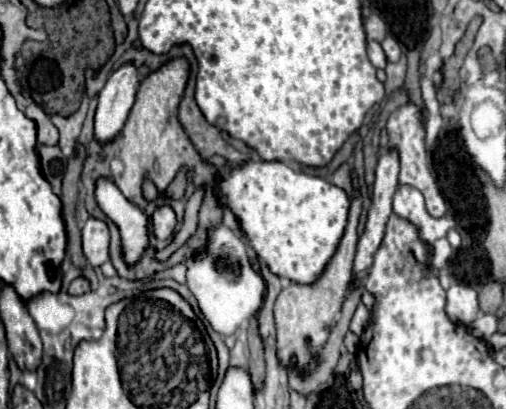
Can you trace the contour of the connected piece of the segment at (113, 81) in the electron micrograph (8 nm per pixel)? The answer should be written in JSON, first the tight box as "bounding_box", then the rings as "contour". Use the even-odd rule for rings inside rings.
{"bounding_box":[95,64,137,144],"contour":[[[131,64],[121,66],[109,76],[107,84],[99,92],[99,104],[95,112],[95,140],[99,140],[99,144],[111,142],[121,132],[135,102],[137,88],[137,68]]]}

